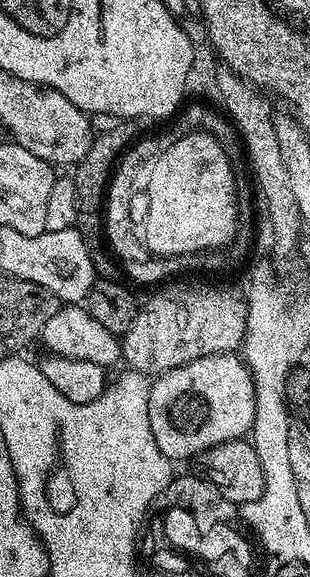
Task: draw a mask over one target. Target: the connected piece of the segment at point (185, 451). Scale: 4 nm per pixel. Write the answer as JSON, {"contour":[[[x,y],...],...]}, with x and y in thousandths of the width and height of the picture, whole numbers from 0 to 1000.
{"contour":[[[755,612],[674,615],[645,619],[632,626],[606,626],[594,633],[532,643],[484,666],[477,730],[490,744],[490,757],[503,757],[503,771],[516,785],[529,785],[552,799],[613,794],[623,797],[652,783],[723,764],[803,756],[819,744],[823,723],[819,655],[794,638],[790,622]]]}

